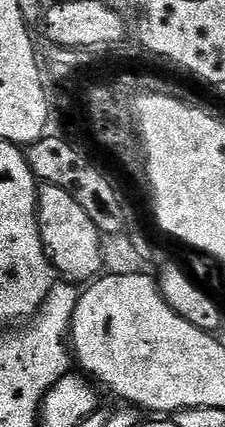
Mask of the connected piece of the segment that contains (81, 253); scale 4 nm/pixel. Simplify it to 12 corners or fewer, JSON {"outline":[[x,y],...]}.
{"outline":[[62,187],[36,195],[40,238],[61,278],[105,268],[100,228]]}

